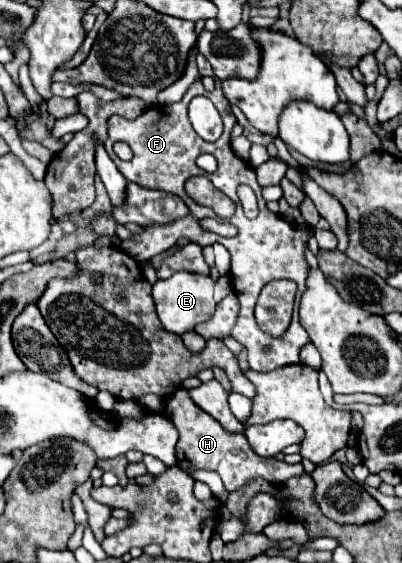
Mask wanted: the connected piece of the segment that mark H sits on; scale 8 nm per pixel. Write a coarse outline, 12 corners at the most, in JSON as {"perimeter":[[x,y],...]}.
{"perimeter":[[178,389],[166,411],[180,433],[178,465],[216,471],[228,491],[246,481],[282,485],[304,475],[256,455],[244,433]]}

